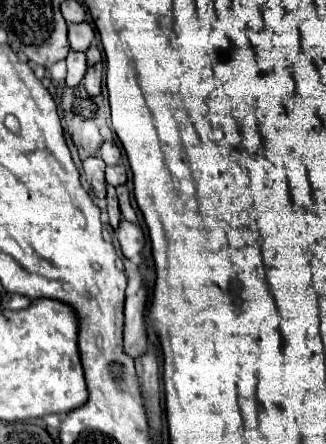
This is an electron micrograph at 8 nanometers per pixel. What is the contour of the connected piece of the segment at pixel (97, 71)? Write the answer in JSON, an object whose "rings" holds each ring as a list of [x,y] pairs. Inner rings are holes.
{"rings":[[[97,63],[97,65],[87,69],[87,75],[85,75],[83,83],[85,83],[85,89],[95,97],[95,95],[101,93],[101,81],[103,81],[103,65]]]}

